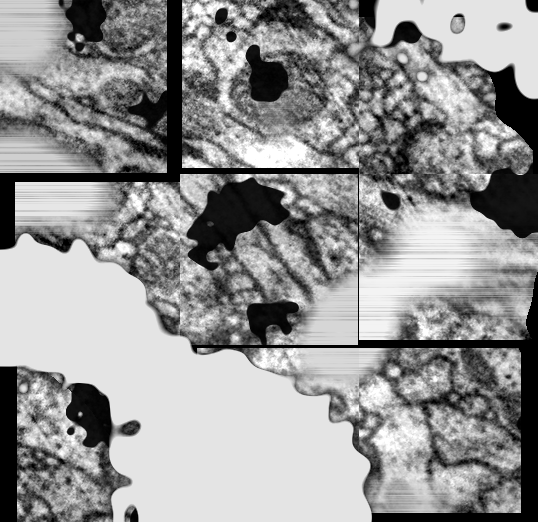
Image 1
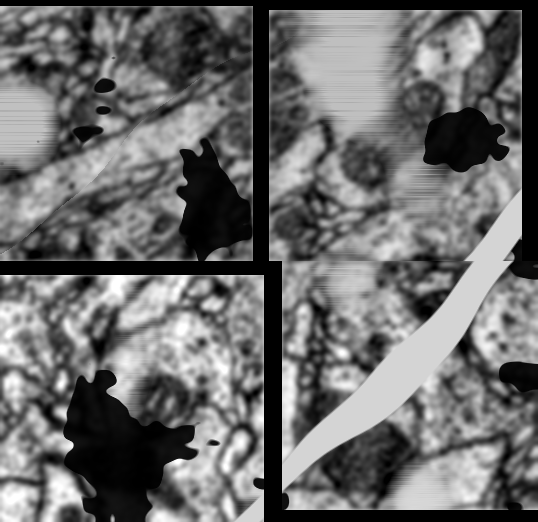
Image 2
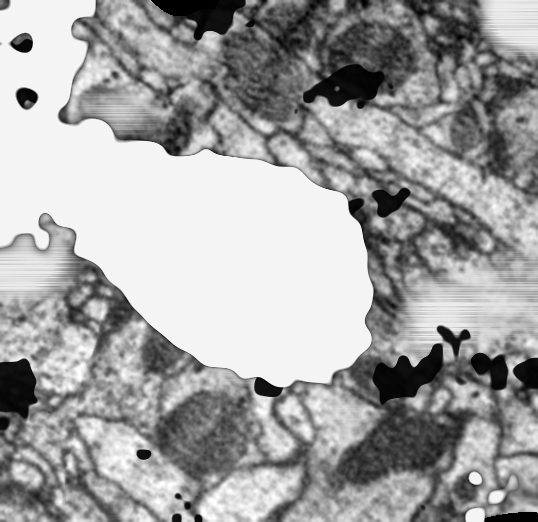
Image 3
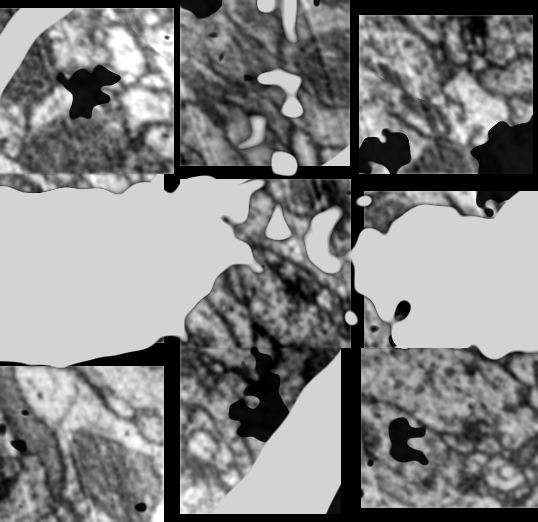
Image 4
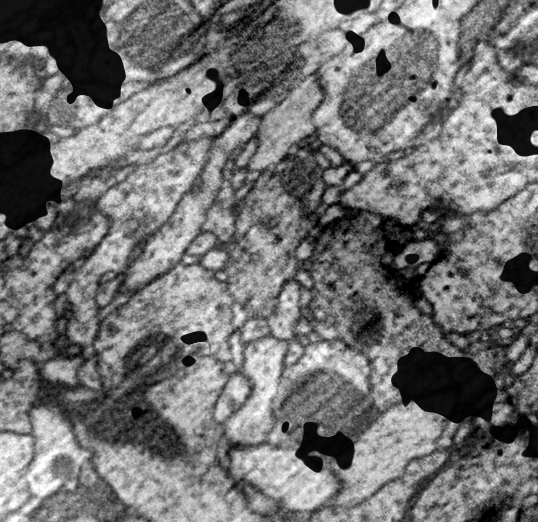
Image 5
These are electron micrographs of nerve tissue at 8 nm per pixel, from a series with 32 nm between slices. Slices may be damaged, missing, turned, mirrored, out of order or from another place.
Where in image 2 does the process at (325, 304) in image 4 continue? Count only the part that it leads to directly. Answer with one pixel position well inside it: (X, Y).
(30, 243)

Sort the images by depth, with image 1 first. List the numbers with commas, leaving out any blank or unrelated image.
1, 4, 3, 5, 2

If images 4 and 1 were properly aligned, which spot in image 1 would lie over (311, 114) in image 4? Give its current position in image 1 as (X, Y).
(253, 148)

